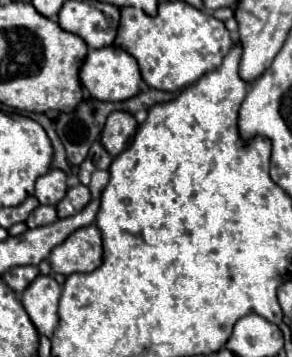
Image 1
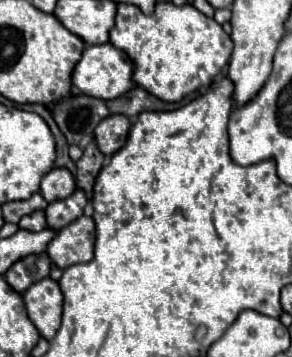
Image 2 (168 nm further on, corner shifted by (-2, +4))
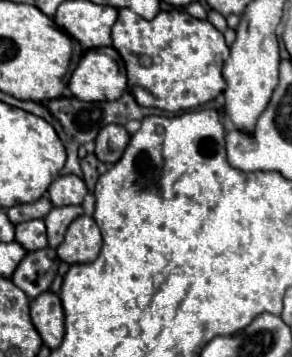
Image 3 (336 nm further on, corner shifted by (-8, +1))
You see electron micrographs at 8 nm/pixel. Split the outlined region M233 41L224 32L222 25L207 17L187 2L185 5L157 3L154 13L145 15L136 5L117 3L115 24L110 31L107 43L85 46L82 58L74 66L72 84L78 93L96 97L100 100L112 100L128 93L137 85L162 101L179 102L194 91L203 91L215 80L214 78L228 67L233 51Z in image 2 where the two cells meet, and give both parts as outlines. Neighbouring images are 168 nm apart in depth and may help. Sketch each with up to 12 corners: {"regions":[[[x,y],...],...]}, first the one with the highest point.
{"regions":[[[190,1],[117,3],[109,42],[167,102],[208,88],[234,47]],[[112,43],[85,46],[78,93],[112,100],[135,86],[134,63]]]}

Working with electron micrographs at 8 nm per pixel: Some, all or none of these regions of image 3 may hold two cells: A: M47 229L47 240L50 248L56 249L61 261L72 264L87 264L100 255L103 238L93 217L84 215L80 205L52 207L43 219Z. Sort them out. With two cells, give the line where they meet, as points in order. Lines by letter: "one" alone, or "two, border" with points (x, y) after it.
A: two, border (82, 214), (78, 215), (67, 226), (63, 240), (57, 246), (57, 249)

